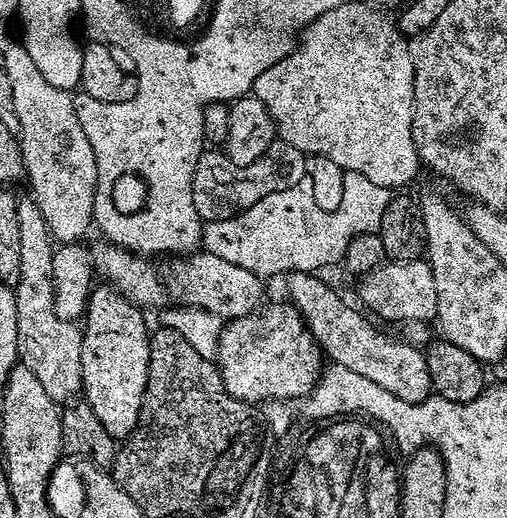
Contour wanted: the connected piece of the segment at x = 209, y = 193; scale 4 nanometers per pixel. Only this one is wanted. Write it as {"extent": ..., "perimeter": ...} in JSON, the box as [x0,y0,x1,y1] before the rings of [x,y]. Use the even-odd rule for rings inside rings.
{"extent":[193,141,308,223],"perimeter":[[[282,141],[271,143],[269,149],[265,149],[257,161],[253,161],[253,165],[233,165],[226,154],[219,152],[218,155],[215,151],[218,150],[204,150],[193,173],[193,205],[203,223],[225,221],[240,215],[249,209],[249,205],[257,205],[261,197],[269,197],[269,193],[281,193],[307,177],[308,156]]]}

